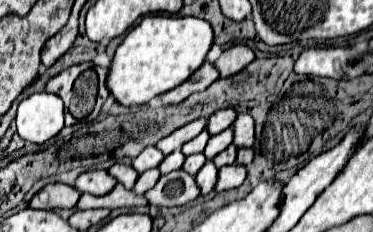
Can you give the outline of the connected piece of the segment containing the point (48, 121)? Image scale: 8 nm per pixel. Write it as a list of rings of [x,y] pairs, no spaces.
[[[32,93],[18,105],[16,129],[30,143],[44,143],[64,127],[64,105],[54,93]]]

